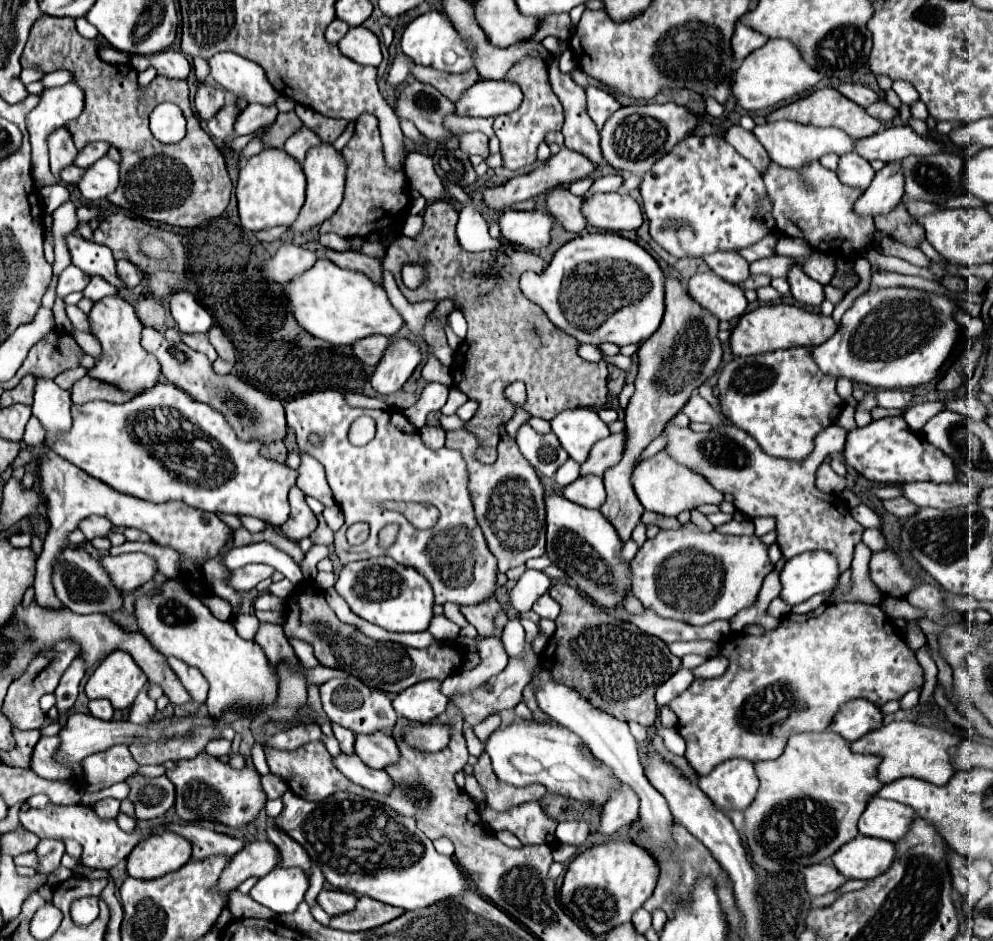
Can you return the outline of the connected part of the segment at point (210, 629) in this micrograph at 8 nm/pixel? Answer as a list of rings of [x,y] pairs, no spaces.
[[[168,580],[154,596],[136,600],[136,618],[140,632],[164,656],[174,656],[196,666],[210,684],[208,714],[220,720],[226,712],[240,714],[250,722],[268,714],[278,702],[278,672],[270,664],[264,650],[254,640],[238,636],[230,622],[218,620],[208,606],[188,590],[182,590],[176,580]]]

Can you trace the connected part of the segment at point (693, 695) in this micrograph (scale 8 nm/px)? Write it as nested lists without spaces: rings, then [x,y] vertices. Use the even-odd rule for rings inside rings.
[[[862,602],[818,606],[810,614],[790,612],[780,618],[776,628],[766,630],[762,636],[728,636],[720,650],[720,654],[730,660],[726,674],[718,680],[694,680],[688,692],[668,704],[676,712],[678,732],[686,740],[684,756],[698,776],[712,772],[718,764],[730,758],[746,758],[754,762],[776,760],[792,734],[826,730],[840,706],[848,700],[868,698],[882,706],[888,700],[902,698],[908,690],[924,684],[924,672],[914,656],[914,650],[908,648],[894,622],[880,606]],[[772,686],[780,686],[790,692],[790,698],[786,698],[788,702],[782,702],[782,708],[776,704]]]

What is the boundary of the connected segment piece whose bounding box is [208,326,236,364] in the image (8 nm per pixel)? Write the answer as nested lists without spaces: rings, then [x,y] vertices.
[[[212,326],[212,332],[208,332],[208,338],[210,338],[210,344],[216,348],[218,356],[230,364],[236,364],[236,352],[234,352],[234,346],[232,342],[224,336],[224,332],[218,328],[218,326]]]

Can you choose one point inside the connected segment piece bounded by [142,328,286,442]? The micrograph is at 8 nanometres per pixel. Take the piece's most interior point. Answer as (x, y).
(255, 416)

